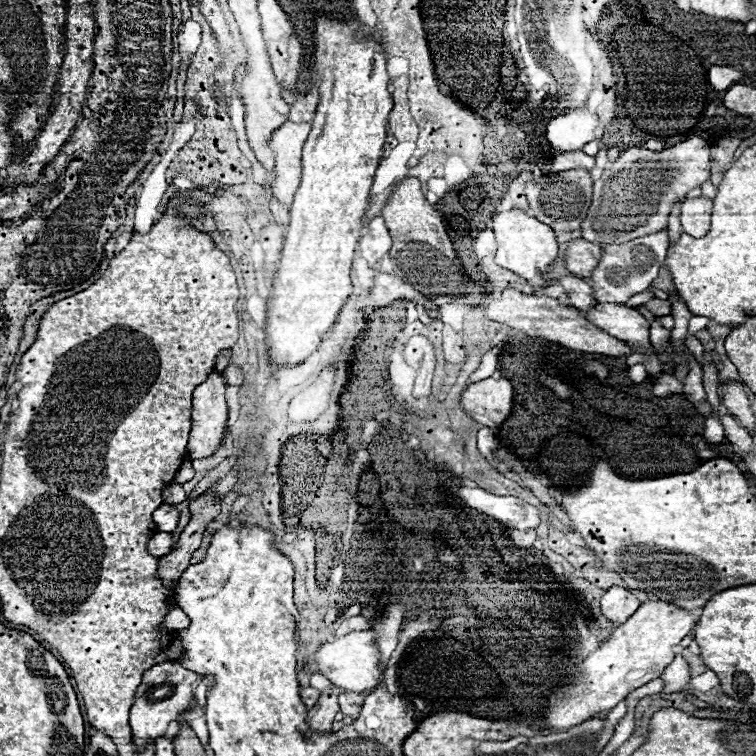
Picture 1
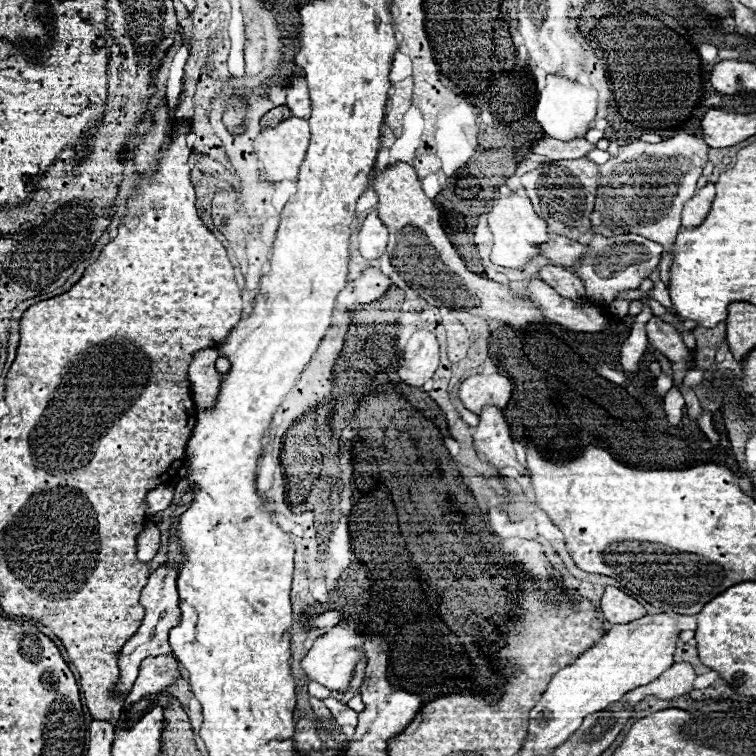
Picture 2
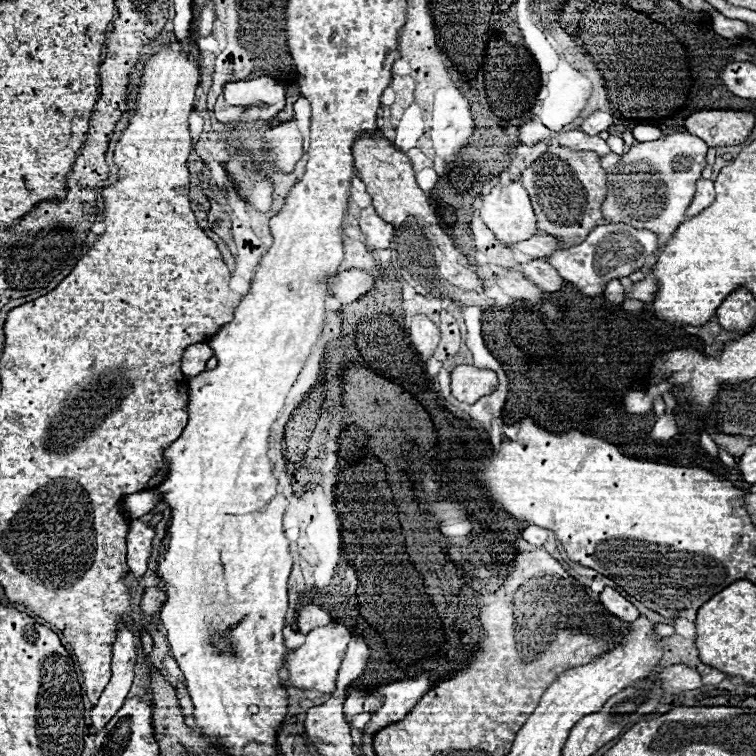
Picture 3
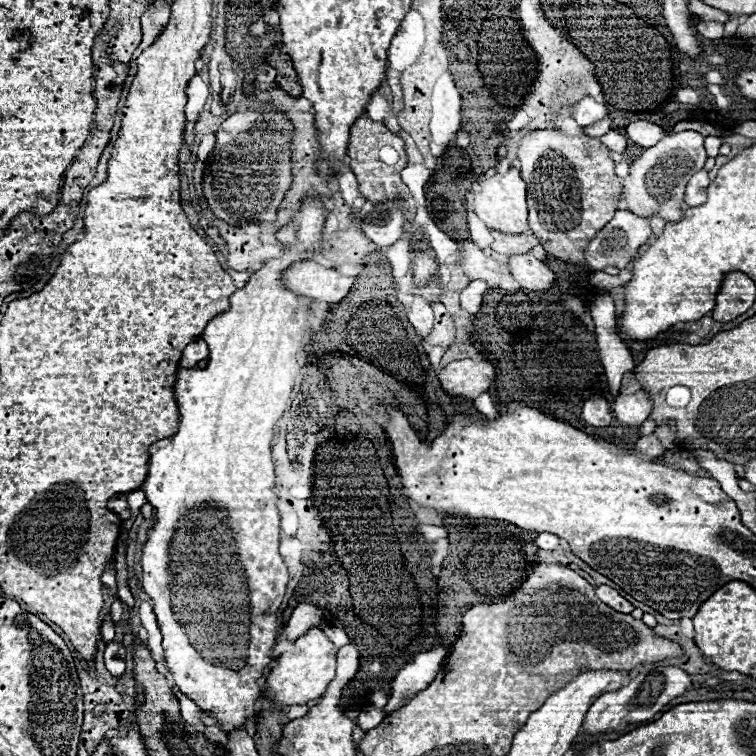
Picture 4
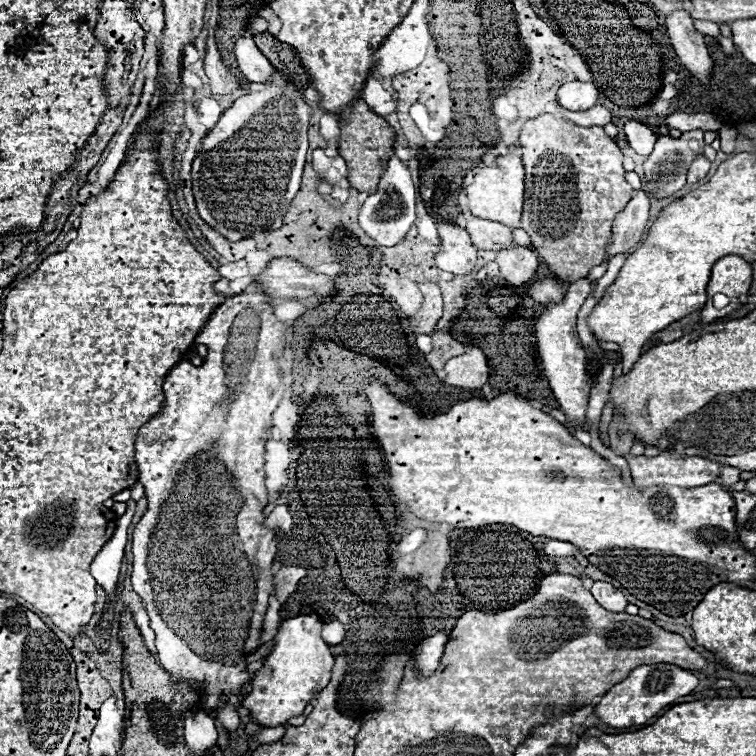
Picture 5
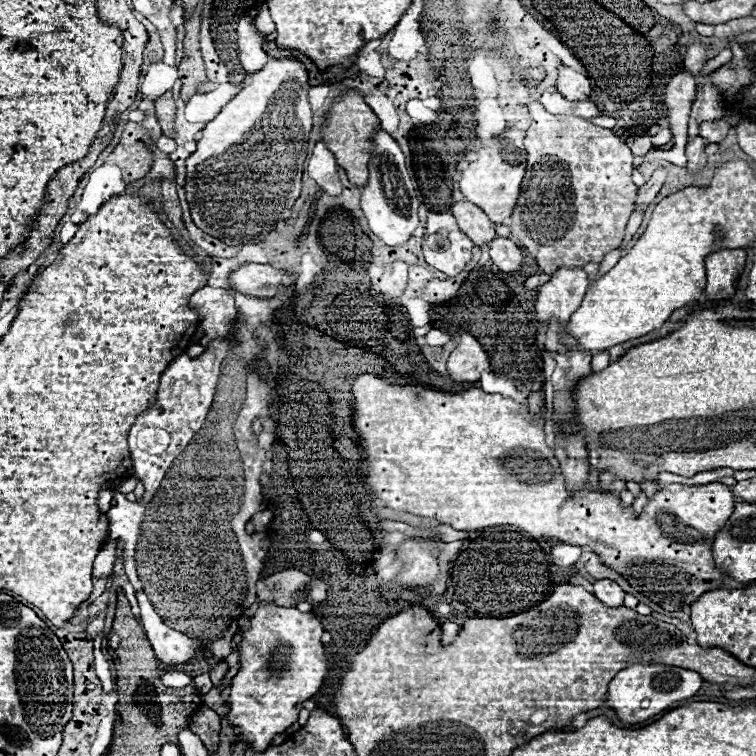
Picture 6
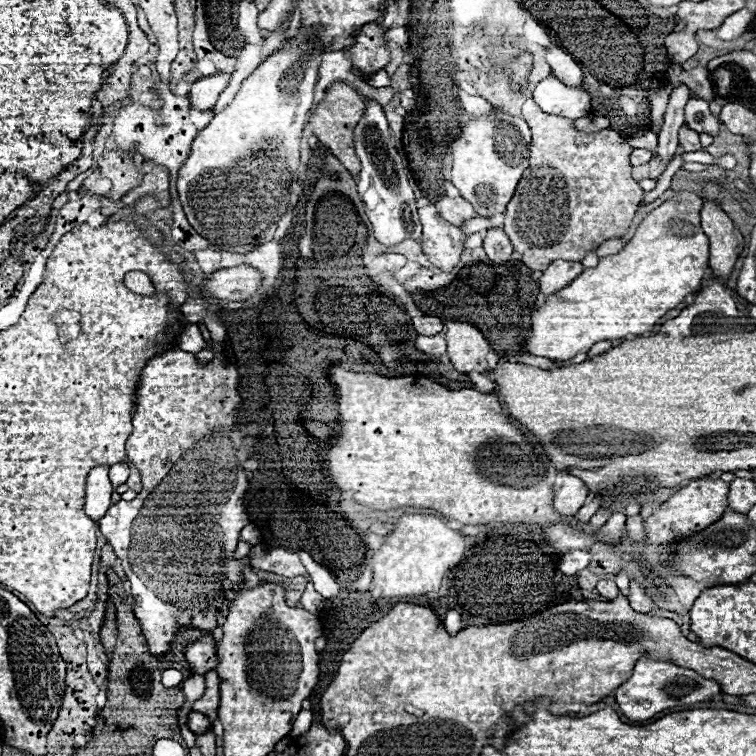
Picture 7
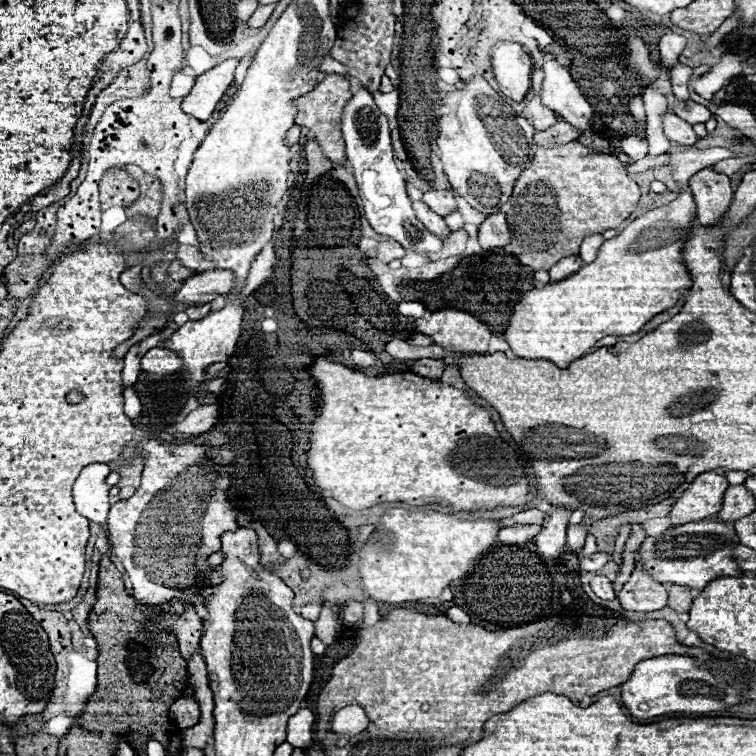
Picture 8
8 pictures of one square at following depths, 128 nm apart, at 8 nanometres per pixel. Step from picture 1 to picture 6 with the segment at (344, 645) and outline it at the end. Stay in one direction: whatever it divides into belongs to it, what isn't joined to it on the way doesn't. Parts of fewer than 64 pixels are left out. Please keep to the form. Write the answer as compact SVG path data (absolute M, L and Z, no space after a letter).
M260 602L254 616L250 618L248 630L244 628L240 630L240 642L234 648L236 652L240 648L238 652L240 670L230 682L226 720L234 728L240 728L238 736L254 752L264 752L266 748L270 748L272 738L276 734L282 734L294 722L298 722L298 712L302 710L302 704L308 698L312 698L312 694L316 694L318 688L322 686L322 680L326 676L326 666L328 666L324 656L324 646L320 642L322 634L324 634L324 628L314 614L300 612L296 608L276 606L274 602Z

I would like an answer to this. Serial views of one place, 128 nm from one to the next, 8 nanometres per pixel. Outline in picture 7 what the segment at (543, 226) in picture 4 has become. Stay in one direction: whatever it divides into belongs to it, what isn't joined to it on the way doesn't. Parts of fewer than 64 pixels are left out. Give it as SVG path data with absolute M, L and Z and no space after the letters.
M522 108L522 118L528 122L528 126L530 126L530 130L532 130L532 142L530 142L530 154L532 154L532 156L530 156L530 166L528 166L528 170L524 172L524 176L522 176L518 188L516 188L516 194L512 196L512 200L510 200L510 204L508 204L506 212L504 212L504 216L506 216L506 218L504 218L504 230L506 230L506 234L510 236L514 250L522 256L522 262L524 262L528 268L532 268L532 270L542 270L542 272L544 272L554 260L580 262L588 250L596 250L604 240L608 240L608 238L620 238L620 236L628 230L628 226L630 226L630 222L632 222L632 218L634 218L634 214L636 214L636 208L638 208L638 204L640 204L642 198L644 198L644 190L642 190L640 184L632 178L632 166L628 164L628 156L630 156L632 148L626 144L626 140L624 140L618 132L614 132L614 130L608 128L608 130L600 130L600 132L594 132L594 134L584 134L584 132L578 132L578 130L574 128L574 124L570 124L568 118L544 114L540 108Z

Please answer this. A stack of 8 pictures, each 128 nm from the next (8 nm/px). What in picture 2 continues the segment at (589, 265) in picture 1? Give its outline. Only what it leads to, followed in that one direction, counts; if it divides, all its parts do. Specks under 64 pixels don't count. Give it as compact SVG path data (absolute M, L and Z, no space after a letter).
M552 236L546 244L538 246L538 254L546 256L550 260L550 264L558 264L558 266L574 266L576 260L586 252L586 246L580 244L578 240L570 240L564 236Z

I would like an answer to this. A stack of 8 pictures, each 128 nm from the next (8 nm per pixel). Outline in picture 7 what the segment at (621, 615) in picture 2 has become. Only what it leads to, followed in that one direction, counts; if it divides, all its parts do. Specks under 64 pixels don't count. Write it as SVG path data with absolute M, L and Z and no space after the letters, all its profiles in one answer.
M598 580L596 582L596 590L600 596L608 598L608 600L614 600L618 596L618 588L614 584L614 580Z

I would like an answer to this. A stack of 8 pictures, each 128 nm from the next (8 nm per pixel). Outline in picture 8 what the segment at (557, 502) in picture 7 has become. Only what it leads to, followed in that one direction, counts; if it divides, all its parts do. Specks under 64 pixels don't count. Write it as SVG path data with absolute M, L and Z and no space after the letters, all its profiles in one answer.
M550 508L546 512L542 530L540 534L534 536L538 556L560 556L564 552L566 526L570 514L572 514L570 510L560 510L560 508Z

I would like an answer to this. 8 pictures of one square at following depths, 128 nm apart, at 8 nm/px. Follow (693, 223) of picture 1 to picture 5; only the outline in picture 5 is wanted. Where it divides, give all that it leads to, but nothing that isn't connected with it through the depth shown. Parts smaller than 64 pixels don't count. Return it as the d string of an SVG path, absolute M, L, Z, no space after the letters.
M700 154L698 158L692 160L690 168L688 168L688 184L694 184L694 182L700 182L710 170L710 162L704 158L704 154Z

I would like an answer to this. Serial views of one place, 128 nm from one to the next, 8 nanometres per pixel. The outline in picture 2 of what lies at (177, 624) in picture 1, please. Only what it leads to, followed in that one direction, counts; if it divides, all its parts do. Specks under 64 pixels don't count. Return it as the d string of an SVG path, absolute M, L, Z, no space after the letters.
M168 564L160 566L158 570L154 570L148 578L148 584L144 586L142 594L140 594L140 604L144 606L144 620L138 628L138 632L122 646L120 654L118 654L118 666L120 666L120 676L118 676L118 682L114 684L114 690L112 690L112 696L116 700L122 700L136 676L138 676L138 670L140 670L140 662L148 656L166 656L166 654L172 654L168 652L168 630L174 628L174 624L178 624L178 592L176 587L176 576L178 576L178 570L176 568L168 568Z

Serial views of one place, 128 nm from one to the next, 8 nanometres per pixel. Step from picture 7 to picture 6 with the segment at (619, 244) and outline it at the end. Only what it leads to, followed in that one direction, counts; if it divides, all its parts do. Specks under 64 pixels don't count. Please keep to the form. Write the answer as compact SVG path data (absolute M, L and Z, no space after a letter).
M618 248L609 252L600 263L601 268L599 269L598 273L593 277L591 284L593 284L600 276L604 275L606 272L612 269L620 258L621 255Z

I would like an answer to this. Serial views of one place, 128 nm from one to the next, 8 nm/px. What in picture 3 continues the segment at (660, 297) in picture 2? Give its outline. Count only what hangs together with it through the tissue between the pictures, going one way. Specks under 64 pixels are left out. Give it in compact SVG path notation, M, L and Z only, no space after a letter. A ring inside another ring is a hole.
M674 132L654 142L632 146L616 168L608 170L608 196L602 204L604 220L626 222L636 228L652 230L666 244L682 224L686 208L694 196L694 182L706 166L706 142L688 132ZM646 275L642 282L632 284L630 292L624 292L626 298L630 300L642 300L642 302L652 302L652 292L656 290L656 279L654 275Z

